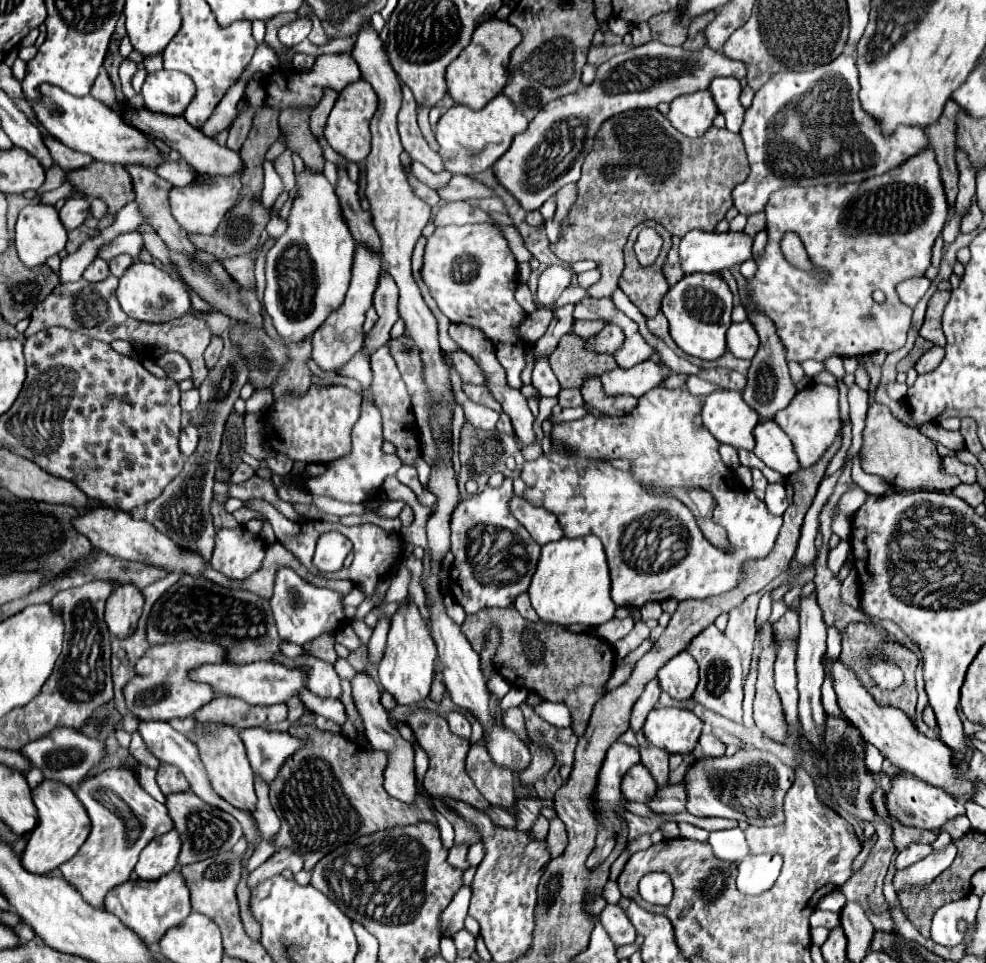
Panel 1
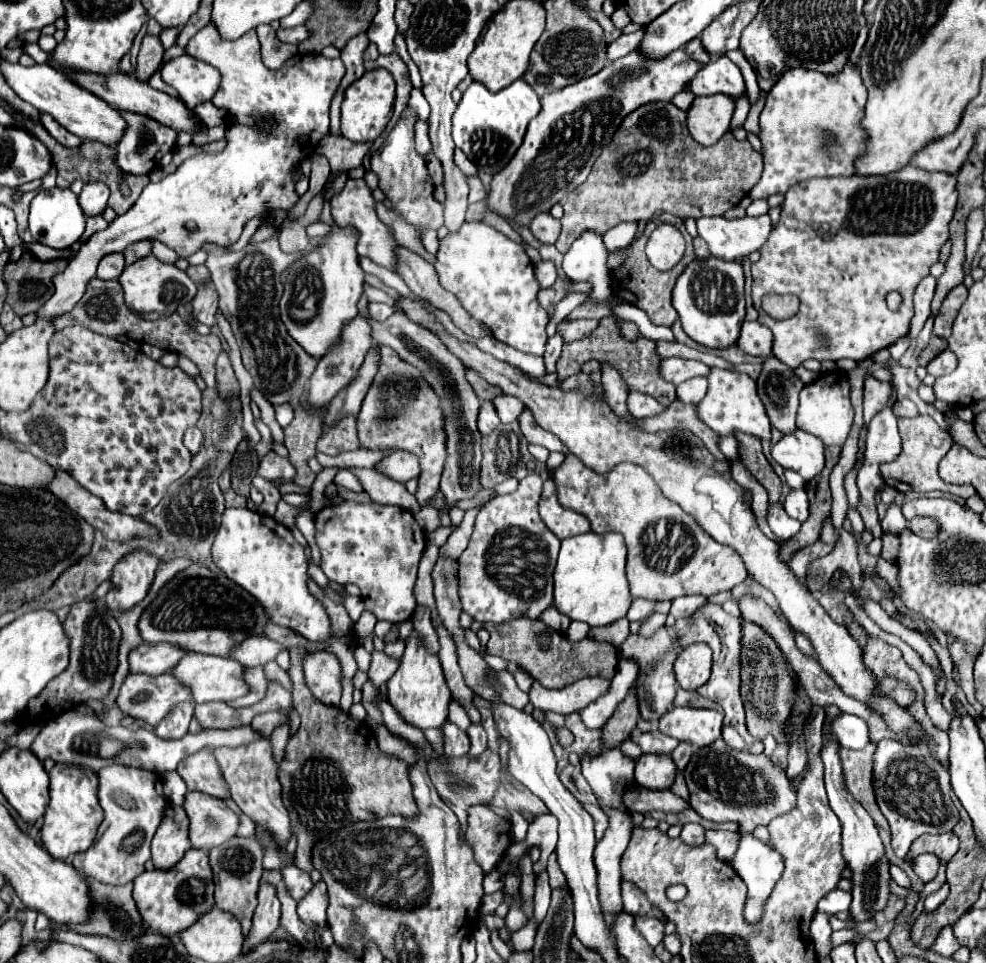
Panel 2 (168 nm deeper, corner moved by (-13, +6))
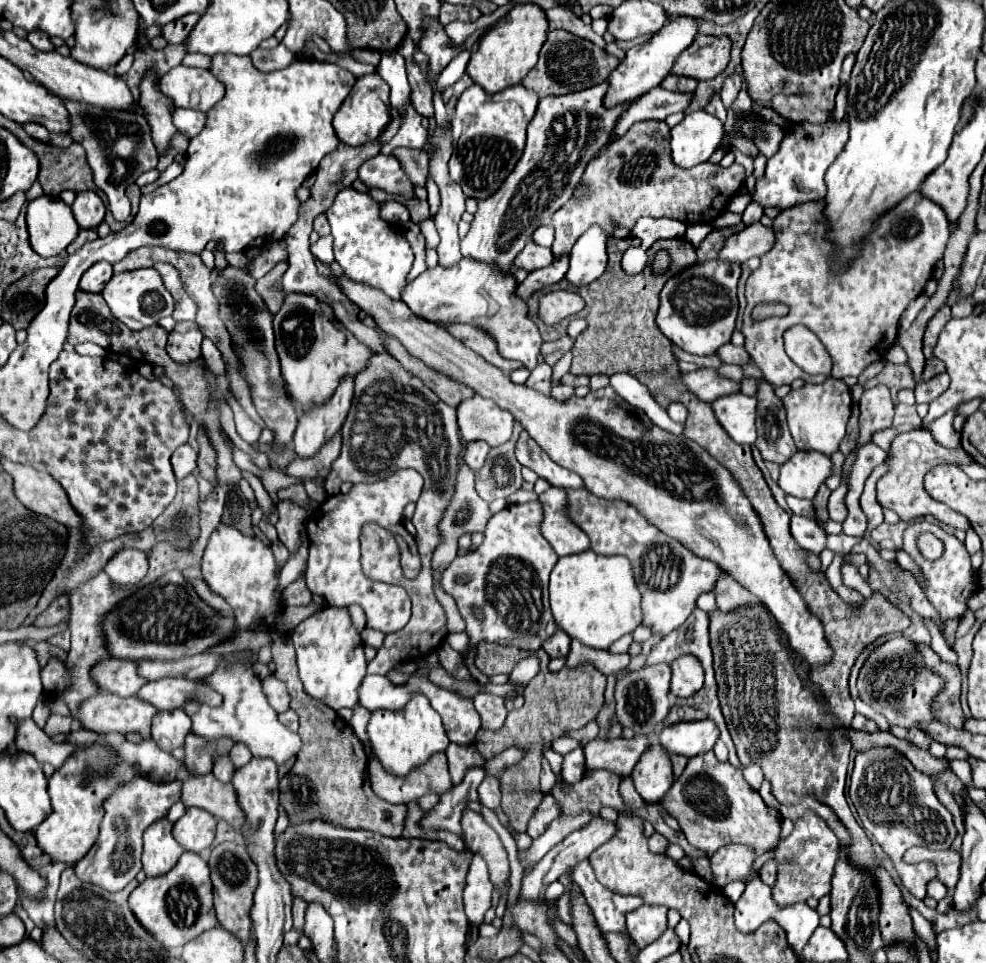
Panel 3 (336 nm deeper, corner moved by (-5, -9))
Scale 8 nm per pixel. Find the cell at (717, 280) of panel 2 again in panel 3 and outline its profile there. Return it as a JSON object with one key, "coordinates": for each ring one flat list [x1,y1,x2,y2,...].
{"coordinates":[[721,260,693,264,671,276,661,292,661,306,657,312,659,330,679,348,695,356,711,356,723,344,731,342,737,318,737,282,741,268]]}

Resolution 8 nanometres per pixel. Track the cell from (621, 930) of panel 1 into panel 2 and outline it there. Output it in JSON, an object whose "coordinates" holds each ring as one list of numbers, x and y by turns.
{"coordinates":[[637,917,635,919,635,927,643,933,643,937,649,941,649,945,657,947,663,937,665,937,665,925,657,919,649,919,649,917]]}

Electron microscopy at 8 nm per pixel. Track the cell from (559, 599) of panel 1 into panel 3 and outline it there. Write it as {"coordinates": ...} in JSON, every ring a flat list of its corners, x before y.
{"coordinates":[[593,550,563,556,551,572,549,594,557,626,591,648,609,648,615,640,633,632,641,624,641,594,625,556,601,556]]}

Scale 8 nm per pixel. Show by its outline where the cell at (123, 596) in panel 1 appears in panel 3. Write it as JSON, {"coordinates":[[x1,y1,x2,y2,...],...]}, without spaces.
{"coordinates":[[123,548,119,550,113,560,107,562,105,574,111,578,115,588,131,588,137,586,149,568,147,554,135,548]]}

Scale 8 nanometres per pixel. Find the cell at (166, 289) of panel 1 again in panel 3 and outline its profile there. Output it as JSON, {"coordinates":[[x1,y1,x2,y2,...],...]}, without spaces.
{"coordinates":[[143,268,143,270,131,270,123,274,113,274,105,290,101,292,105,302,109,304,113,316,121,320,127,328,131,330,141,330,147,326,155,326,159,318,171,316,175,310,175,298,171,292,165,288,161,276,153,268]]}

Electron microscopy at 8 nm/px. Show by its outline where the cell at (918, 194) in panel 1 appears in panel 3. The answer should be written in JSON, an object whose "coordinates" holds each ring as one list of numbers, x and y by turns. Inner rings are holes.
{"coordinates":[[911,192,905,196,897,206,887,210,877,218,877,224,873,230,863,238,861,246,857,248,855,260,849,262,849,266,841,272,831,270,831,256,835,256,837,244,827,238,831,232,827,224,827,216,823,210,823,202,805,202,797,204,793,208,783,210,773,220,773,232,775,232,775,244,773,248,761,256,761,266,751,272,747,280,747,308,743,316,743,328,745,334,745,350,749,352,751,360,759,366,765,380,773,386,791,384,795,378,803,378,805,382,819,384,825,380,823,374,811,376,803,372,783,350,783,332,795,324,803,324,809,330,813,330,827,352,833,358,833,378,845,378,845,376,859,376,869,364,879,362,885,358,887,350,895,344,899,336,899,318,905,312,907,304,915,300,921,292,925,282,931,278,933,264,943,256,945,244,951,234,951,222,945,214,945,210,935,204,933,200,925,198,921,192],[759,302,781,302,789,306,789,314,785,318,767,318,763,322,751,320,751,310]]}

